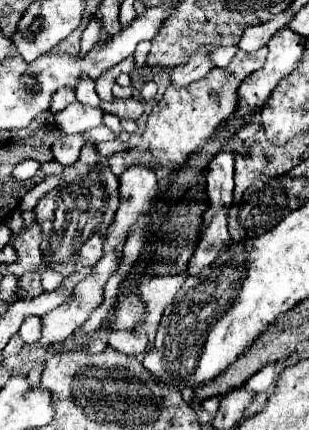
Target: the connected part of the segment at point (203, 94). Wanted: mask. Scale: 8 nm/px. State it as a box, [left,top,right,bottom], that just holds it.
[107,47,267,177]

